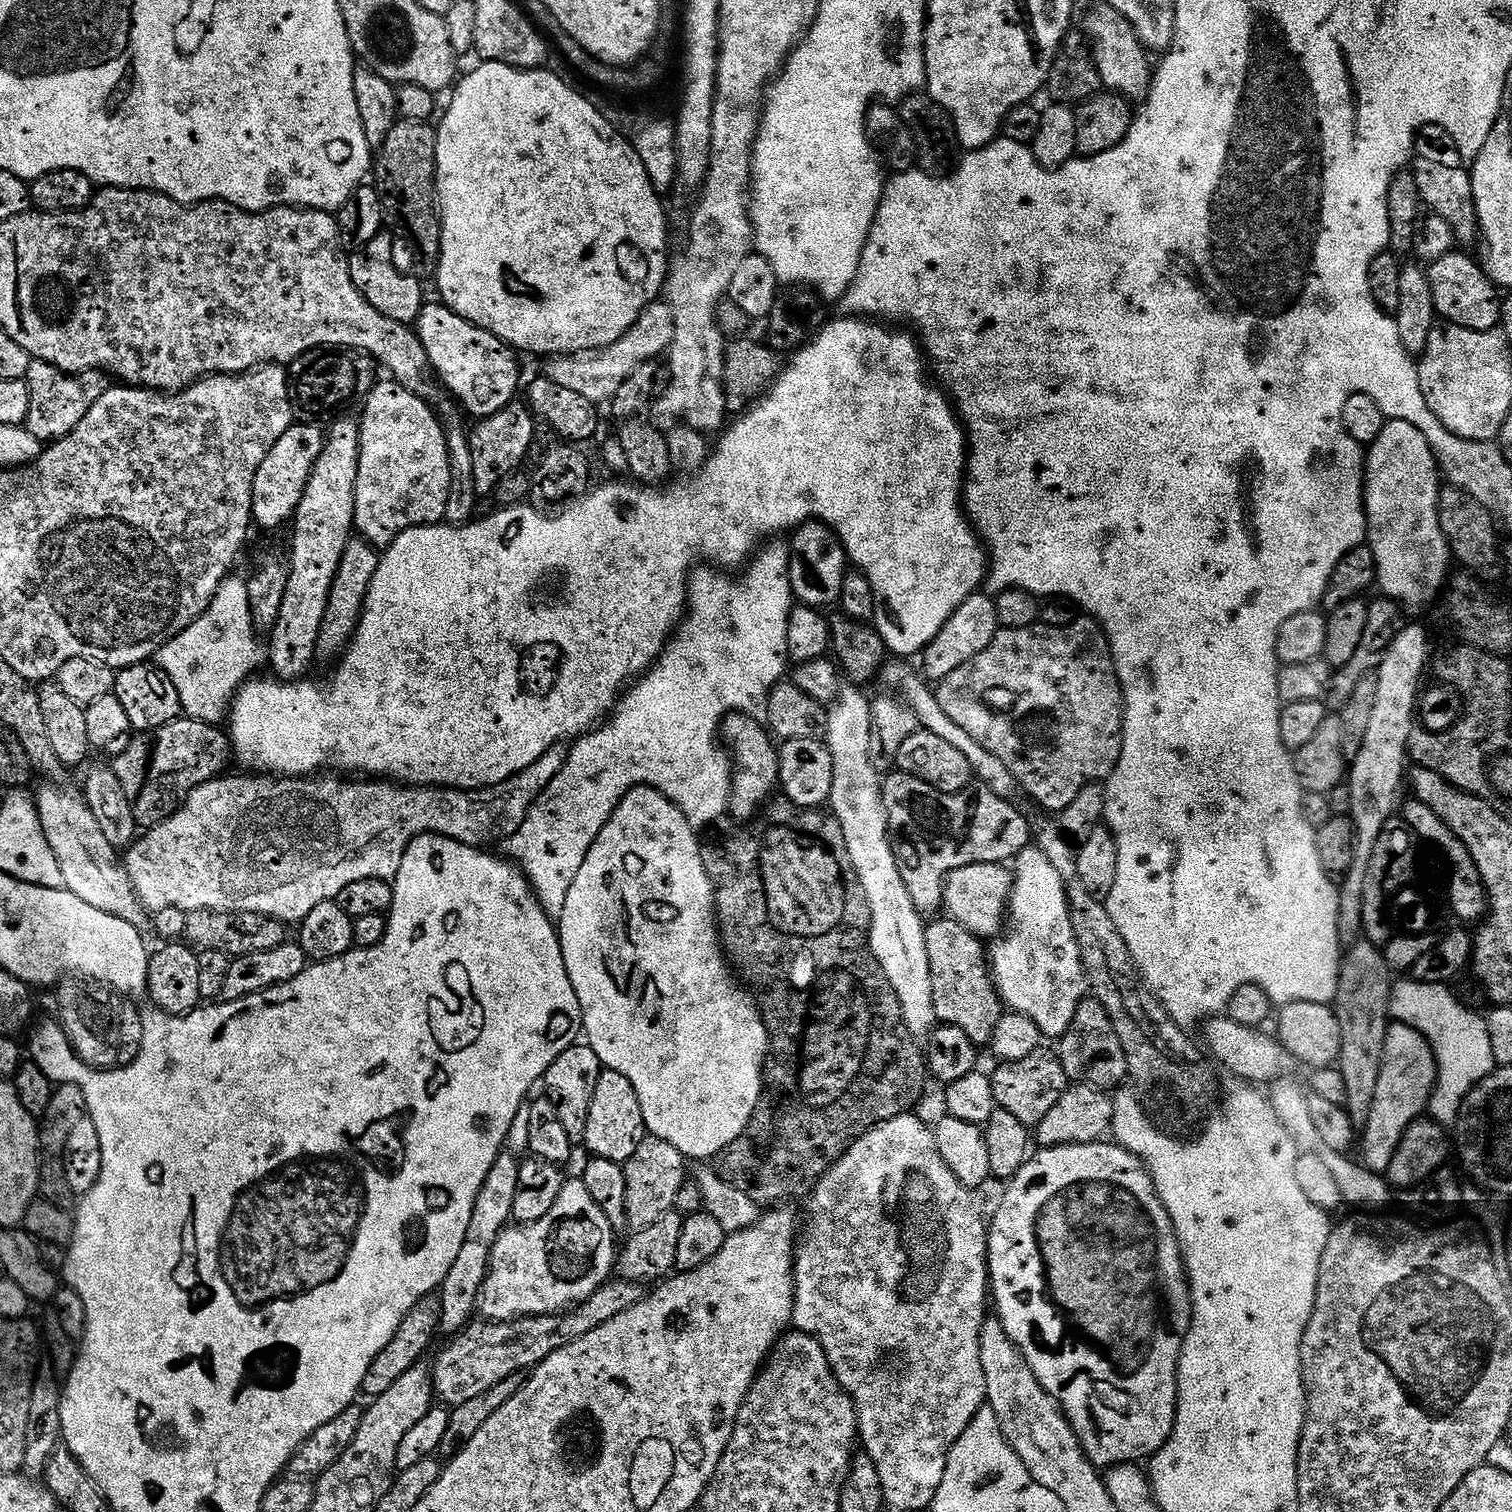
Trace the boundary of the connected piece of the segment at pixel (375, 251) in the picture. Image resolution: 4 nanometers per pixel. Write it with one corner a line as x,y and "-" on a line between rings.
382,230
370,242
359,249
357,256
353,255
348,261
350,274
354,278
354,286
386,318
394,318
398,322
412,326
424,309
426,297
424,288
408,272
403,272
396,265
396,248
392,245
392,236
388,230

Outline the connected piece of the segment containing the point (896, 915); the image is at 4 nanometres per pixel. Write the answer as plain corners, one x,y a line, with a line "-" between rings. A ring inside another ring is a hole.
845,687
843,691
841,691
840,697
837,698
835,704
828,708
828,730
826,733
826,743
828,749
830,750
830,754
832,755
832,761
834,762
834,786
832,787
832,794
830,797
830,811
833,816
838,818
838,822
842,826
844,837
846,838
846,846
850,850
850,858
854,862
858,878
866,890
866,899
869,900
868,905
872,911
872,930
870,933
870,947
872,950
872,956
875,957
878,963
882,966
882,970
886,974
886,978
890,982
890,986
894,986
896,989
899,989
900,996
904,996
904,1009
905,1012
908,1013
908,1022
911,1024
912,1028
915,1029
915,1032
926,1032
928,1025
930,1023
934,1023
932,1020
931,1007
932,975
930,974
930,958
928,957
928,951
926,950
926,934
924,933
926,920
920,909
917,908
914,898
910,896
910,890
904,881
904,873
902,871
902,865
898,859
898,852
894,847
893,837
892,840
888,837
888,832
890,833
889,811
886,805
884,805
882,776
879,776
879,774
876,773
876,771
878,771
878,765
876,761
872,759
872,700
869,699
869,697
864,697
863,694
856,688

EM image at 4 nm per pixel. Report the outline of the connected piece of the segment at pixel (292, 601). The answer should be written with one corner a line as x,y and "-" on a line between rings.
355,419
340,420
331,429
326,432
324,449
318,458
318,462
314,466
314,470
310,474
310,478
306,482
306,490
302,494
302,502
296,507
296,515
291,521
290,529
292,528
292,552
288,556
288,581
286,582
286,594
282,598
282,611
278,613
278,622
274,622
272,631
267,637
268,648
266,647
266,660
269,664
272,663
272,668
279,679
299,680
307,677
308,672
312,668
312,663
318,660
316,655
316,647
318,646
318,636
322,634
322,622
326,618
326,604
330,602
330,590
334,586
334,578
338,574
338,566
342,566
342,554
346,554
346,546
354,539
354,529
356,527
356,487
358,486
358,458
360,457
360,426

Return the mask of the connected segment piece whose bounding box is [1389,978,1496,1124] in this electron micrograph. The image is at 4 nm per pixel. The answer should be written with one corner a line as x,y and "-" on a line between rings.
1411,978
1400,979
1393,985
1389,1013
1397,1022
1418,1030
1427,1040
1435,1054
1437,1065
1436,1085
1429,1100
1429,1113
1437,1123
1453,1123
1460,1113
1463,1100
1477,1084
1485,1079
1496,1066
1493,1058
1493,1044
1489,1036
1488,1023
1482,1017
1466,1010
1465,1006
1452,994
1447,985
1420,983

